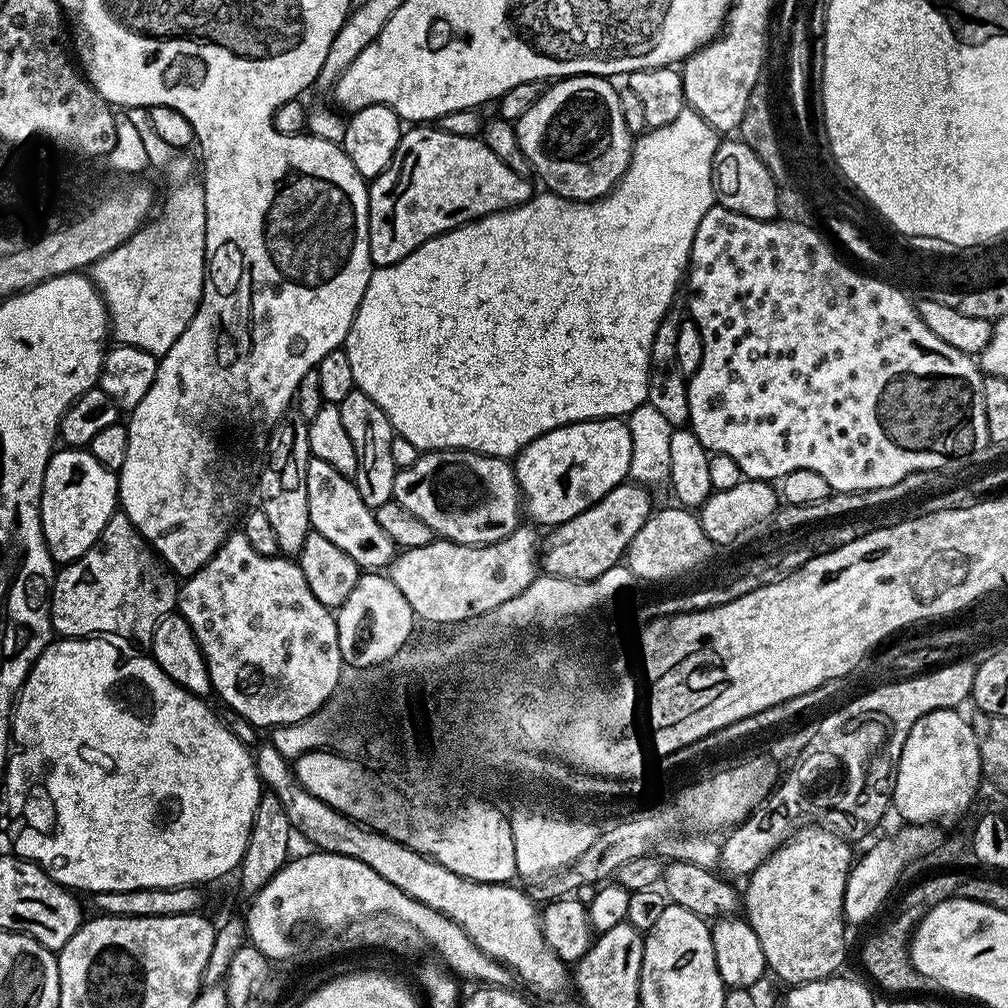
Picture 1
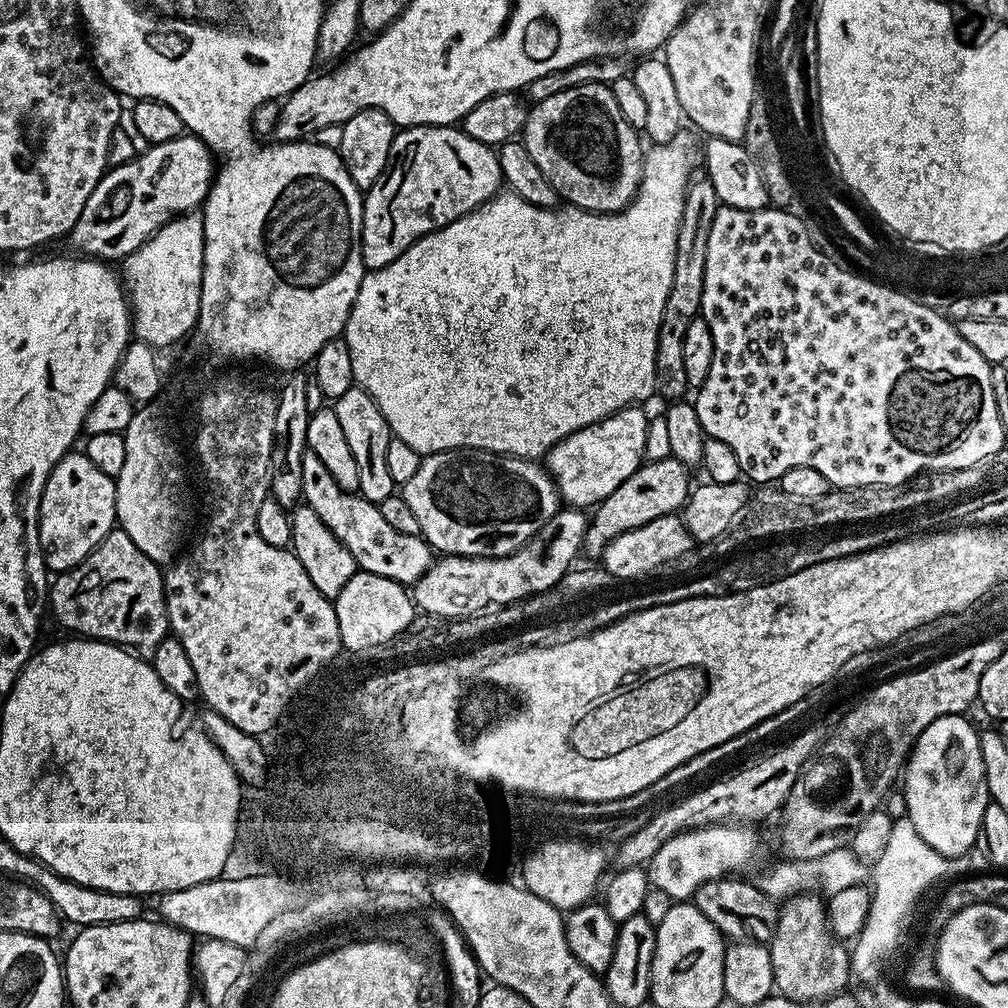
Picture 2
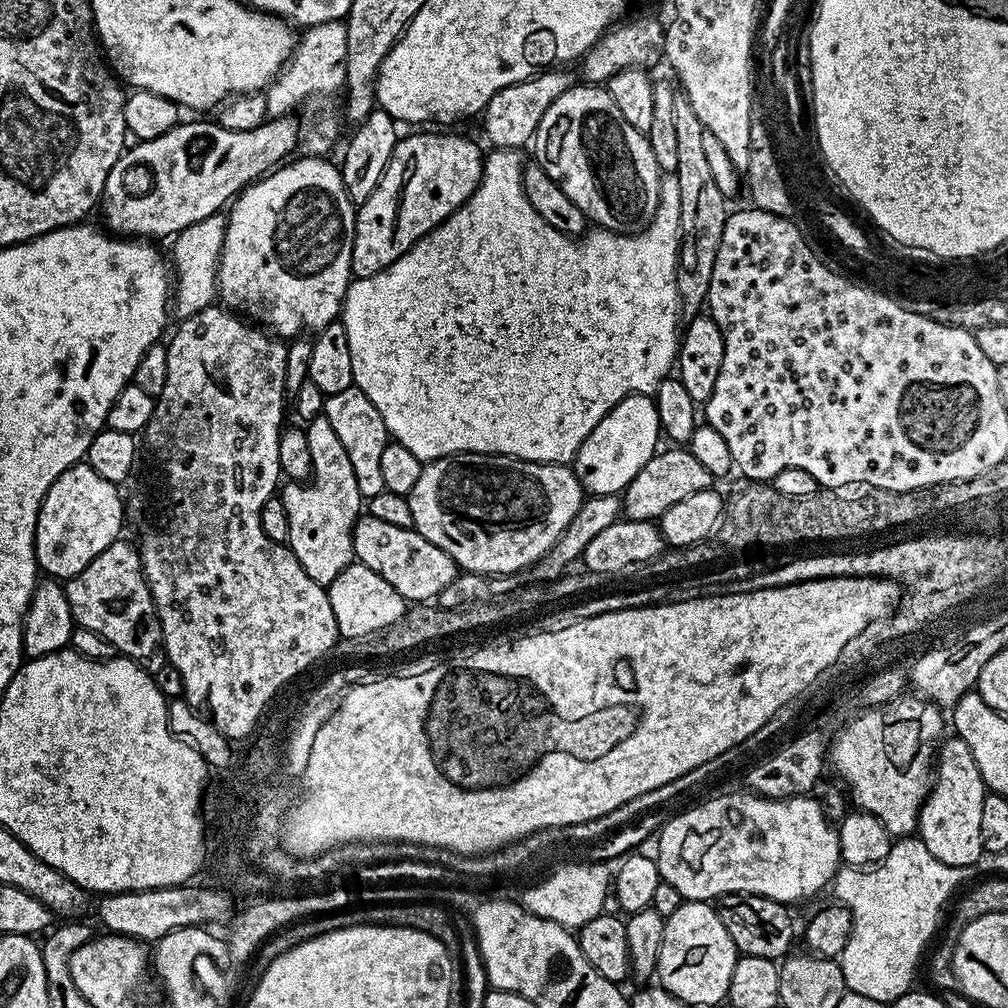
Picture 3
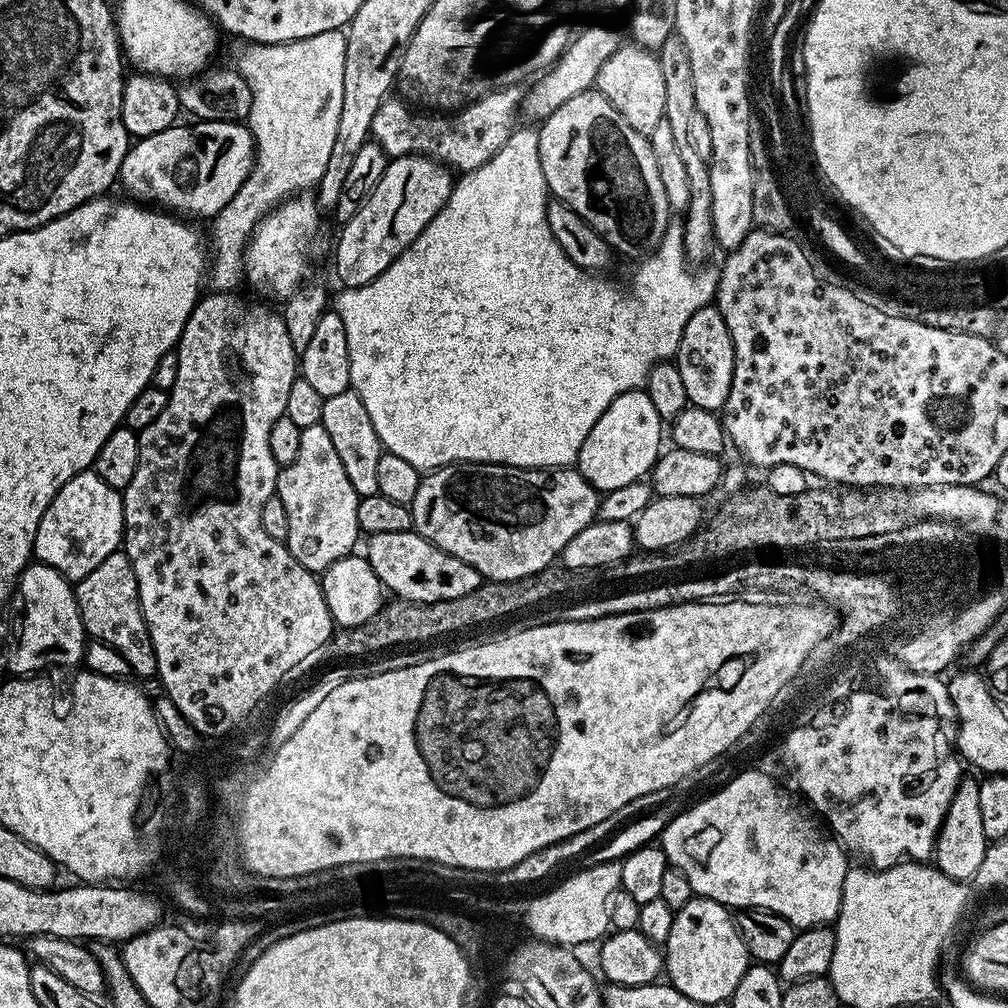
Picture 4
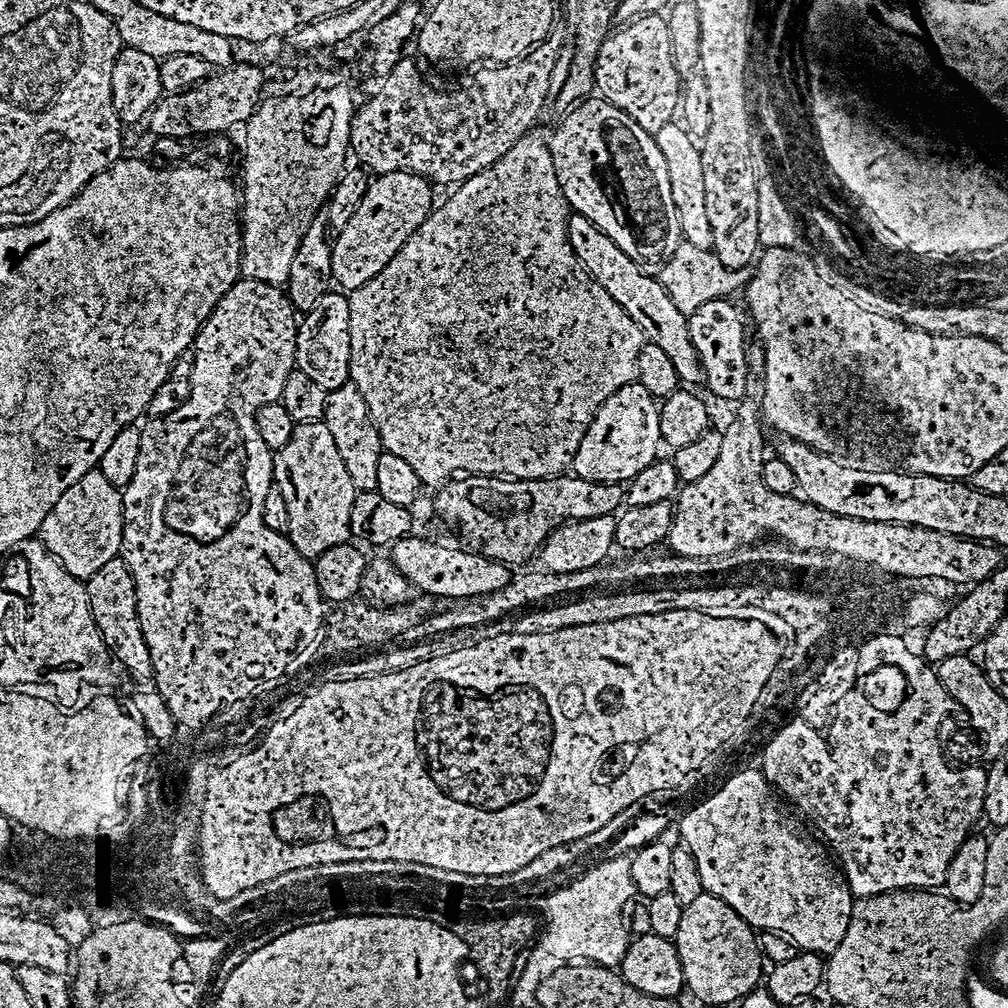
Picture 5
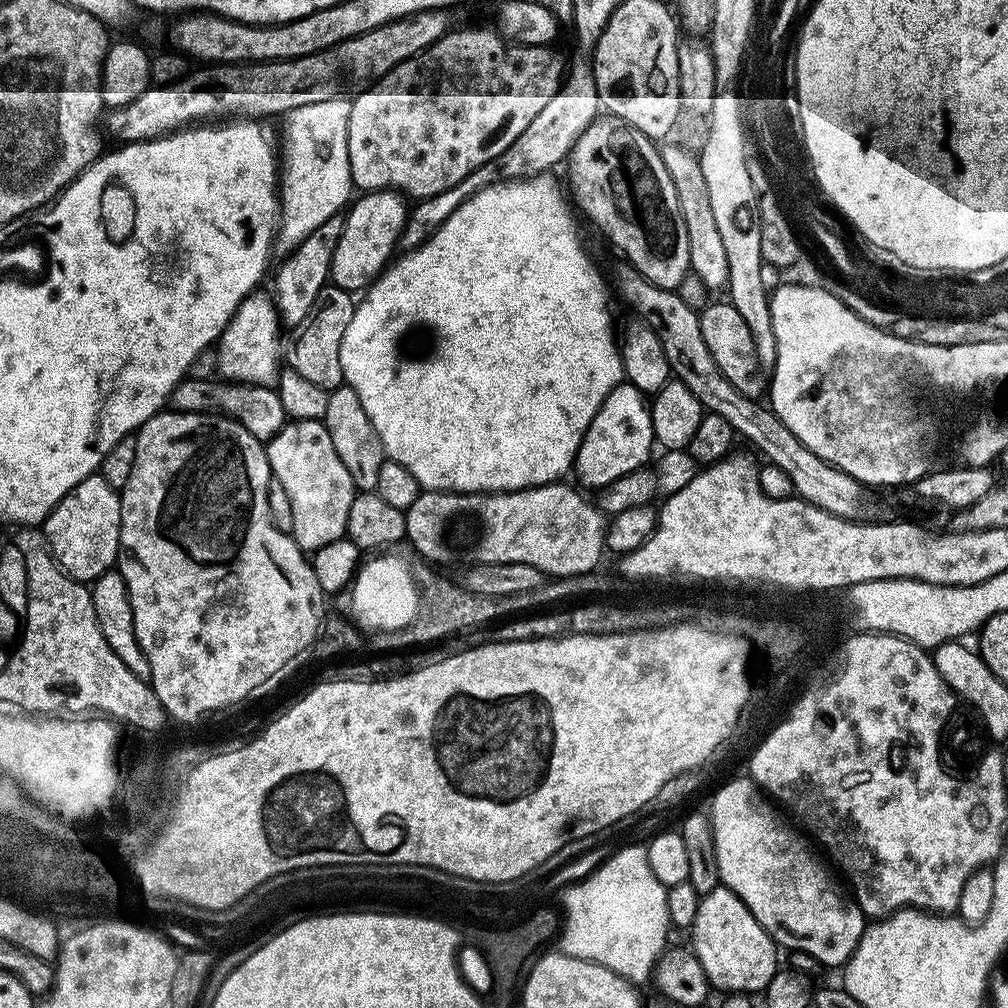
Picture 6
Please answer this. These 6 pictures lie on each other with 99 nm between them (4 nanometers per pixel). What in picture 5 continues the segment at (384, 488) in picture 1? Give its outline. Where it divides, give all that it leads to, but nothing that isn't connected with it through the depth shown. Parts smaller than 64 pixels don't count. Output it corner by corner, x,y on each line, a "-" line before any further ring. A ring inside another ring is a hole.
354,383
338,386
326,398
326,410
322,421
326,430
338,445
338,454
350,474
350,482
354,482
357,492
374,492
378,482
378,458
382,451
380,435
372,420
370,410
366,406
366,398
362,398
362,390

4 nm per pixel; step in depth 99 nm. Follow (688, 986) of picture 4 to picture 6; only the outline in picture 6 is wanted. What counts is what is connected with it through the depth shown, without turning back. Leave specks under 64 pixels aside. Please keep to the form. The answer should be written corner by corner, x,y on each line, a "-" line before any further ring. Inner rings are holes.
718,886
710,890
710,894
700,897
698,914
694,914
690,935
692,935
690,950
702,964
709,985
713,989
721,988
721,993
763,993
770,978
774,978
778,970
776,941
729,888

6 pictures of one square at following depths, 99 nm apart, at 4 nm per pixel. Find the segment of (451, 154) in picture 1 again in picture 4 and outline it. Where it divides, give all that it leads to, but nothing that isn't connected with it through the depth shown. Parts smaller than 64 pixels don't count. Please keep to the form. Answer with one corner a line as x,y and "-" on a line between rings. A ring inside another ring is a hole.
413,154
389,159
382,178
378,178
378,182
372,187
372,193
347,217
348,225
336,244
336,276
341,280
341,285
344,288
361,288
378,278
378,274
382,274
382,270
391,266
410,247
414,238
418,238
418,234
426,230
428,223
450,198
453,187
453,173
433,157

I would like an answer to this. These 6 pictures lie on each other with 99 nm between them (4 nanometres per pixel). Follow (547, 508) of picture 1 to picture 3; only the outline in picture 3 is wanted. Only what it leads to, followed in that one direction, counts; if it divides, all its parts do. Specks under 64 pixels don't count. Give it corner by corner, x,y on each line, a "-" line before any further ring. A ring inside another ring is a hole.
627,396
614,406
614,410
610,410
610,414
606,414
606,418
602,418
602,422
598,422
598,426
594,426
594,430
590,430
590,434
576,451
574,471
580,479
581,488
585,493
594,496
614,496
623,493
634,474
638,474
638,470
642,470
642,466
646,466
646,462
650,462
650,458
656,455
656,443
659,440
662,440
662,429
655,399
652,396

